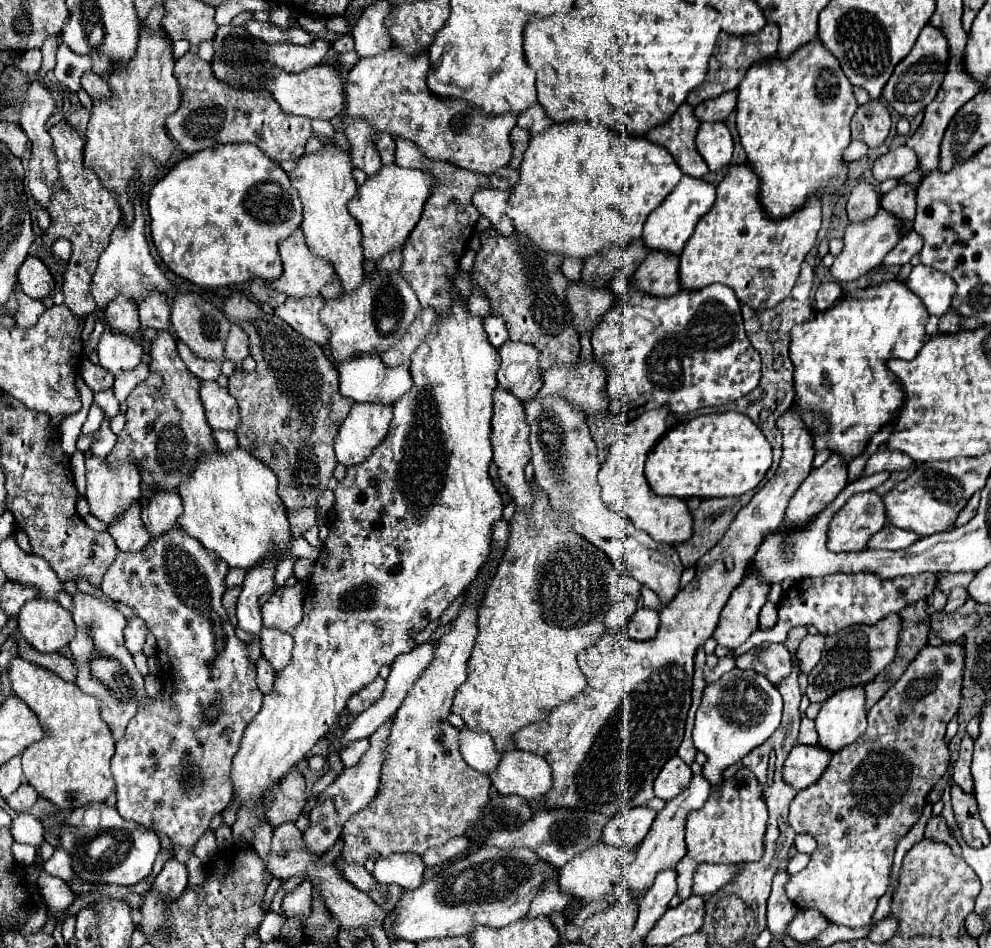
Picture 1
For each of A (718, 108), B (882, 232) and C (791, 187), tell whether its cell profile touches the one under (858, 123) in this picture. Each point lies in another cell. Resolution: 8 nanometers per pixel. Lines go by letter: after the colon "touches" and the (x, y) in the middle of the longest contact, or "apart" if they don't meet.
A: apart
B: apart
C: touches (850, 121)

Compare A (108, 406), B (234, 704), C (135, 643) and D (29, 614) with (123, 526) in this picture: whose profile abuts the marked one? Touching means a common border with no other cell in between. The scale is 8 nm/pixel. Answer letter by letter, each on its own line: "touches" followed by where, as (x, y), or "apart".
A: apart
B: touches (136, 551)
C: apart
D: apart

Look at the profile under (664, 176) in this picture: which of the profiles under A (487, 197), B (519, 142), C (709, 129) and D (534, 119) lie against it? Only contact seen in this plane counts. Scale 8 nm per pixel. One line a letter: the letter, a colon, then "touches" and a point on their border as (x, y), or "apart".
A: touches (507, 212)
B: touches (524, 152)
C: apart
D: touches (543, 130)

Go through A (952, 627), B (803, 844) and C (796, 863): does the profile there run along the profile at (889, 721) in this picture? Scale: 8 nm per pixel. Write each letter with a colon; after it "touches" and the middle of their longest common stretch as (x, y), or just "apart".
A: touches (951, 641)
B: touches (813, 837)
C: touches (803, 868)

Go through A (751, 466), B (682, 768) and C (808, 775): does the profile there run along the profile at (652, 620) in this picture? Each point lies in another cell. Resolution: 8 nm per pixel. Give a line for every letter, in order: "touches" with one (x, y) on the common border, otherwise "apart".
A: apart
B: apart
C: apart

